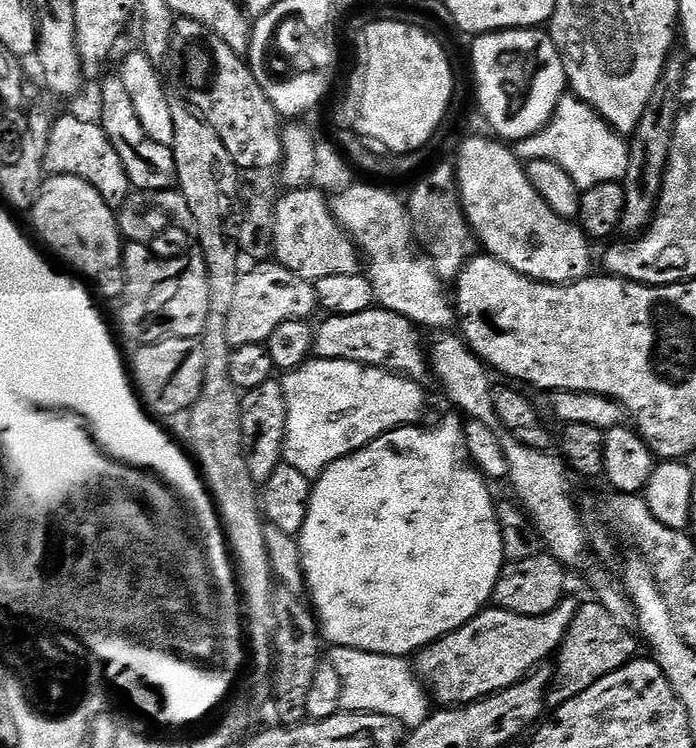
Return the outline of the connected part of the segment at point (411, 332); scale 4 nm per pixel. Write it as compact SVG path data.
M373 306L370 310L362 310L362 314L342 314L341 316L334 316L331 314L323 317L325 320L318 324L316 328L316 337L314 338L313 353L321 360L349 360L350 362L358 362L359 364L368 364L371 368L386 368L389 372L394 372L402 376L409 376L412 380L419 380L421 382L427 381L427 376L430 376L430 352L426 347L426 340L424 344L425 333L421 331L417 325L413 324L411 320L407 320L402 314L394 314L390 310L379 306Z

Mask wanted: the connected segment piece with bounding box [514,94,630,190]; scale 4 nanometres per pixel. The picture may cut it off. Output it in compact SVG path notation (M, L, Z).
M565 94L558 102L550 122L533 136L515 145L514 151L521 161L549 160L558 162L580 189L600 186L602 182L623 181L626 166L630 166L628 140L614 131L586 102L577 96Z

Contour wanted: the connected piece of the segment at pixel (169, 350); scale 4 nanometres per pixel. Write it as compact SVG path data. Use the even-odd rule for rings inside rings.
M166 338L156 344L141 344L135 350L136 357L130 360L130 372L147 411L156 418L176 416L179 412L187 413L202 394L202 384L206 378L206 350L203 339Z

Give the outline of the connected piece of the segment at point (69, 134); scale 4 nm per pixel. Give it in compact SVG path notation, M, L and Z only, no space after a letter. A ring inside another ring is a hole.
M60 116L52 120L50 138L44 152L42 168L48 176L73 176L82 178L114 210L123 209L127 205L133 186L126 178L126 166L122 166L122 158L118 158L118 150L110 146L110 138L100 129L99 123L83 120L80 116Z

